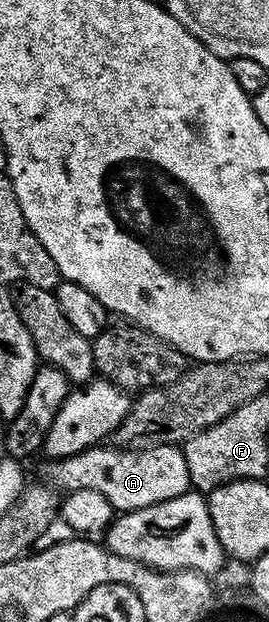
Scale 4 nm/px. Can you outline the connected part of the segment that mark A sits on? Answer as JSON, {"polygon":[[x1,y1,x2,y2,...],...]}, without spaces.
{"polygon":[[163,446,153,450,127,452,119,448,87,450,73,458,49,461,44,474,47,485,57,492,99,492,110,500,113,511,131,512,142,508,154,508,170,500,178,500,193,489,190,468,186,464,183,449]]}

